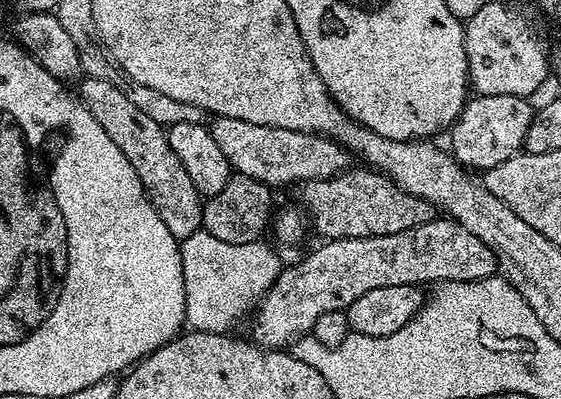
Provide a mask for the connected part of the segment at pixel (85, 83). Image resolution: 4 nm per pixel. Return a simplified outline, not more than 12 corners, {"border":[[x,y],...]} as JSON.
{"border":[[107,77],[80,101],[138,171],[170,235],[201,232],[204,207],[165,126]]}

